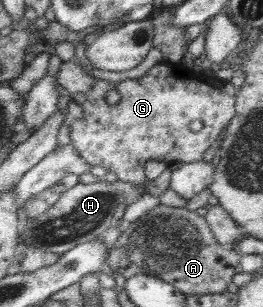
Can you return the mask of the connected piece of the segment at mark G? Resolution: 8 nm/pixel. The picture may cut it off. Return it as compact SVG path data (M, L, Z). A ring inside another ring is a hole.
M73 58L62 61L57 72L58 82L69 92L69 96L80 104L84 110L81 118L70 118L70 139L79 157L91 166L101 166L117 175L119 181L131 184L139 191L144 190L146 175L144 166L148 161L157 160L165 163L191 163L203 159L203 154L215 143L217 137L235 116L237 90L230 82L222 82L206 72L195 72L178 63L163 61L147 71L145 76L119 82L97 80ZM116 88L121 94L117 104L108 104L105 100L107 92ZM193 120L201 120L203 128L193 132L190 128Z

